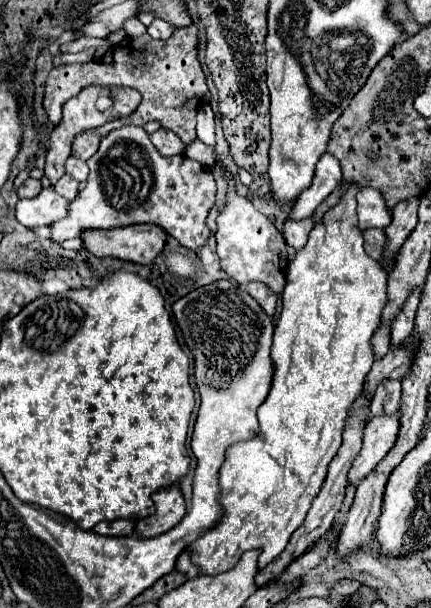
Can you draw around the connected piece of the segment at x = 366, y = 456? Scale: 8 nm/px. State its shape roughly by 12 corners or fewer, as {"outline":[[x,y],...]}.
{"outline":[[397,416],[365,424],[361,452],[349,470],[351,486],[377,468],[393,448]]}

